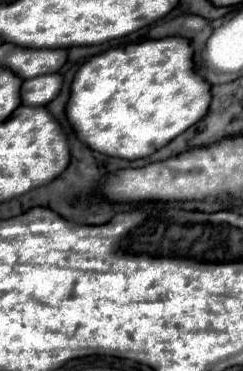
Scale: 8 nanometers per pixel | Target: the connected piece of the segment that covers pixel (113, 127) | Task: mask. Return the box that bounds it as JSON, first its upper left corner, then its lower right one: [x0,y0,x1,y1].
[66,37,212,161]

